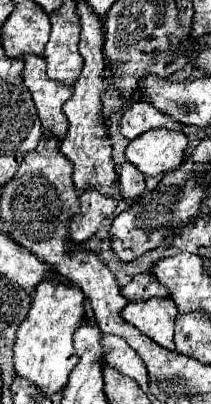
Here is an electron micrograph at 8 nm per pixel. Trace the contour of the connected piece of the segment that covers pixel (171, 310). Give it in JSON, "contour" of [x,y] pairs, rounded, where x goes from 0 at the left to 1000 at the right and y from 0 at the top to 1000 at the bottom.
{"contour":[[[716,738],[697,748],[611,748],[573,782],[659,812],[687,832],[791,866],[829,866],[820,817],[839,792],[839,757],[810,738]]]}

